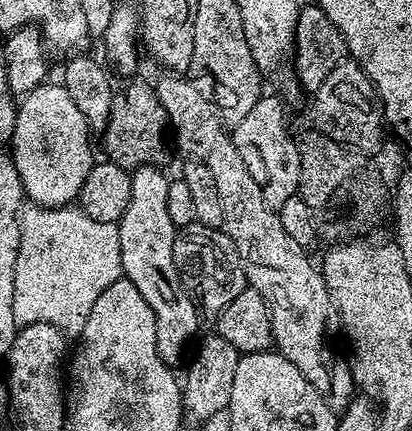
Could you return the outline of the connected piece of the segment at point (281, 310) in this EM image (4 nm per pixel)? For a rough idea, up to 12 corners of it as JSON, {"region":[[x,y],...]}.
{"region":[[194,81],[156,91],[173,143],[216,177],[224,231],[273,347],[336,414],[356,395],[326,343],[338,309]]}

